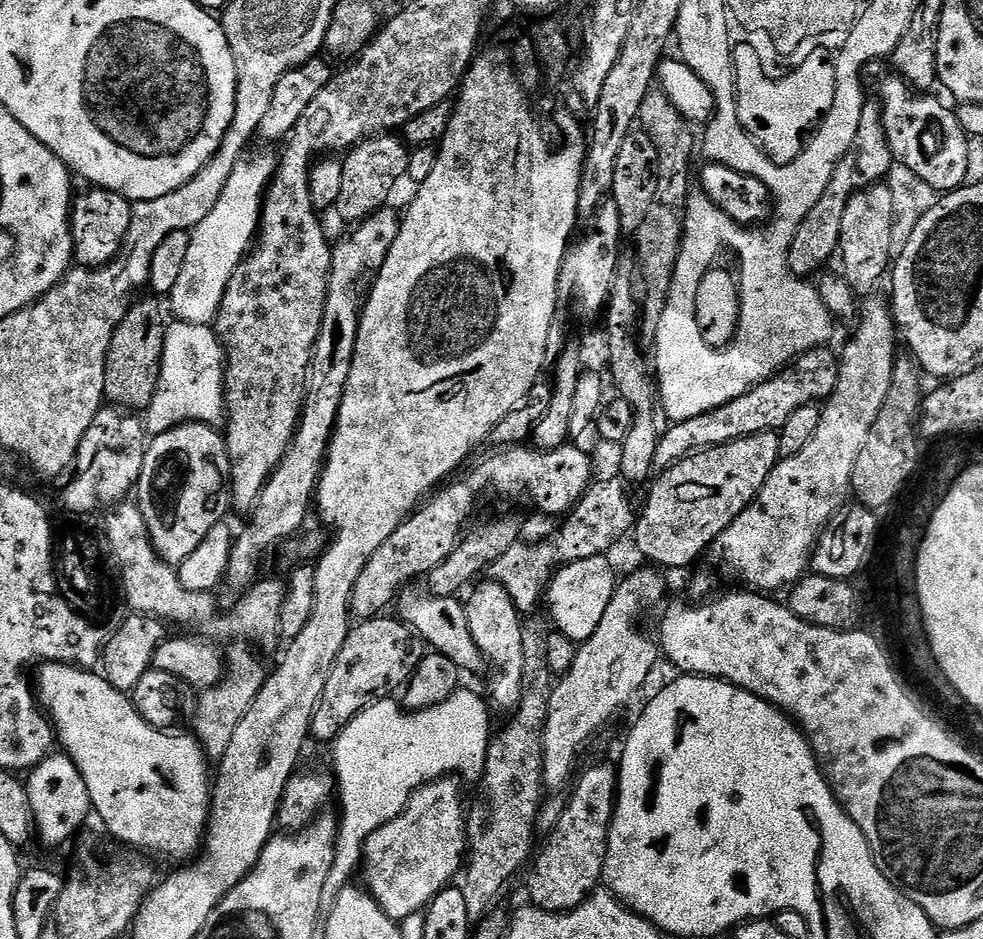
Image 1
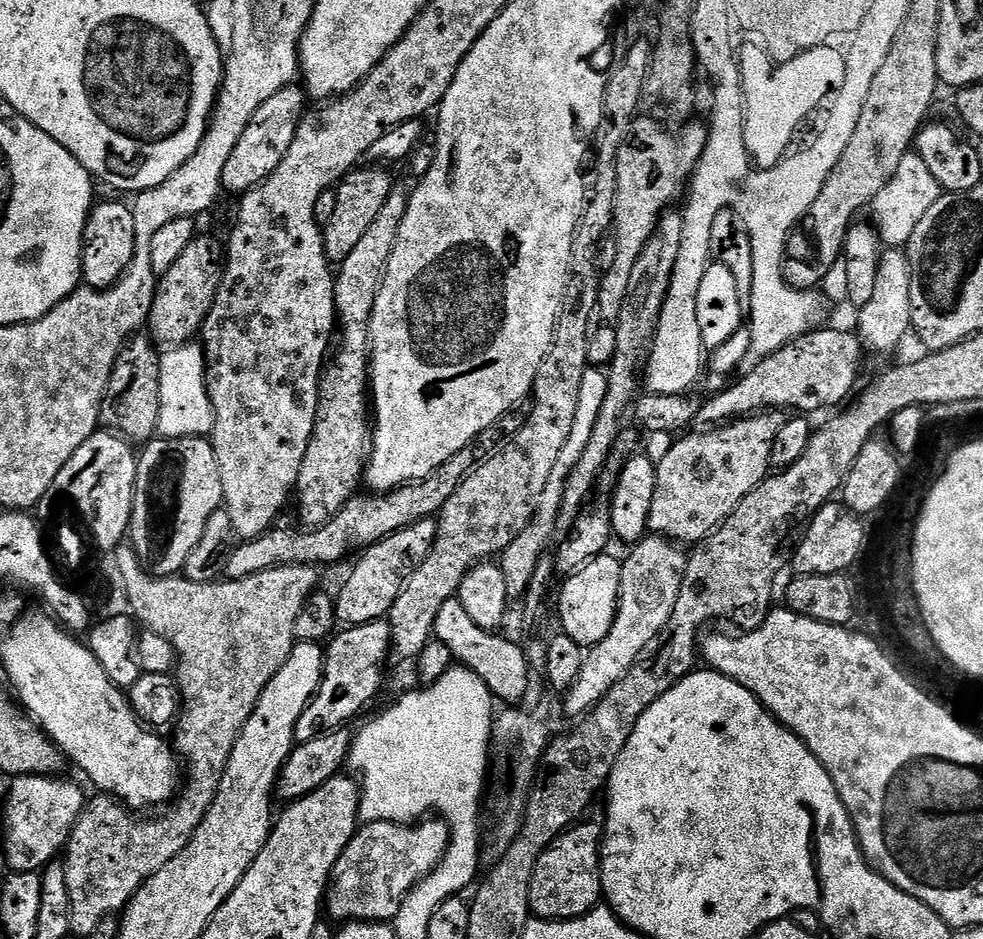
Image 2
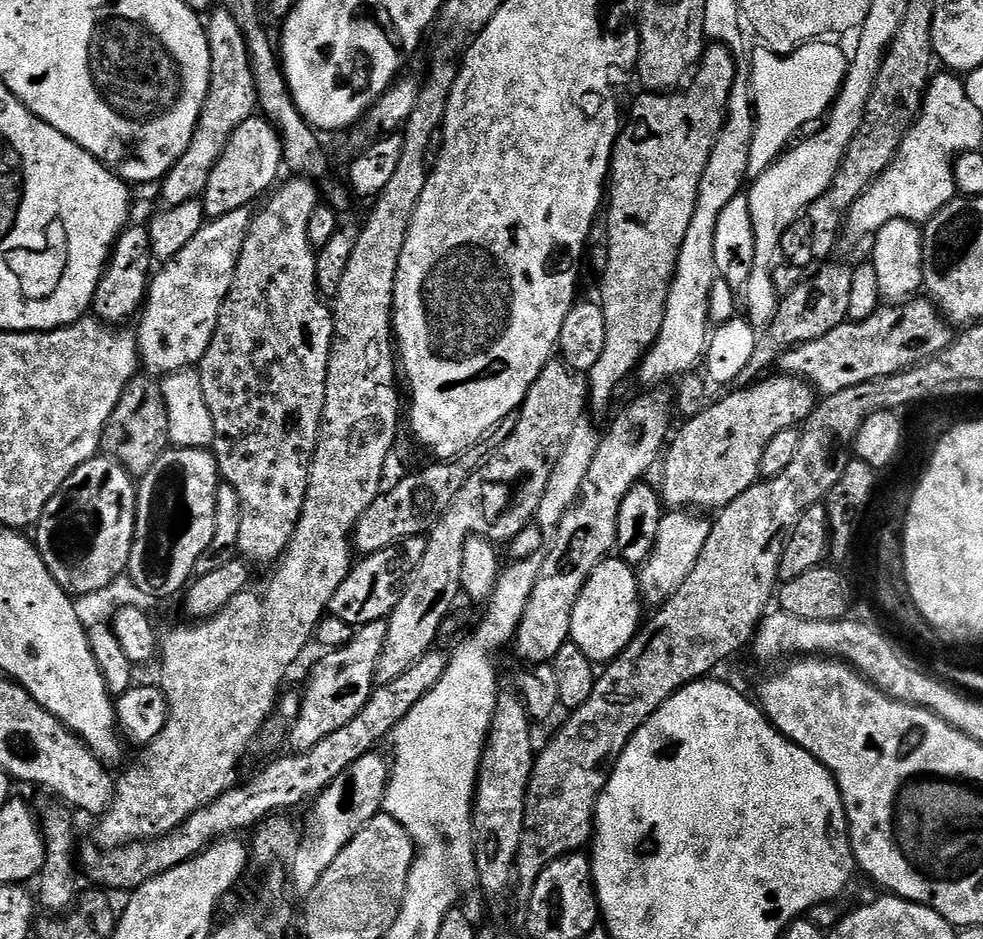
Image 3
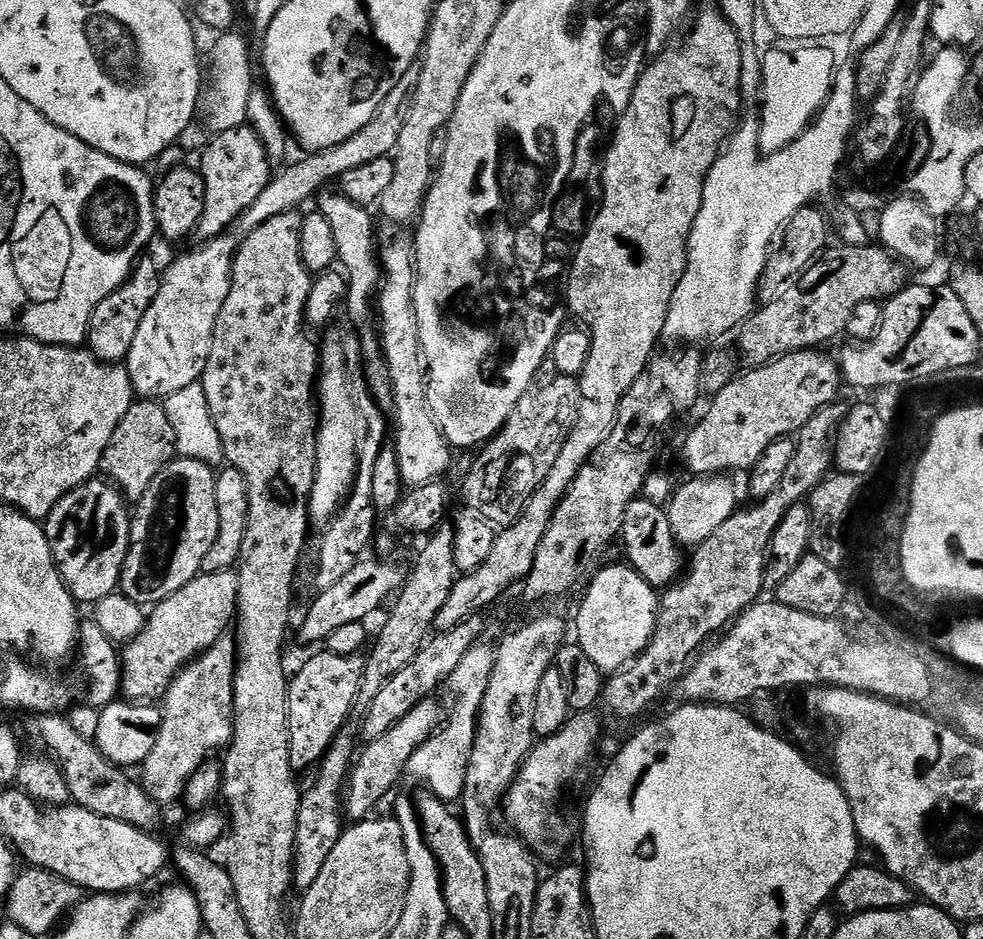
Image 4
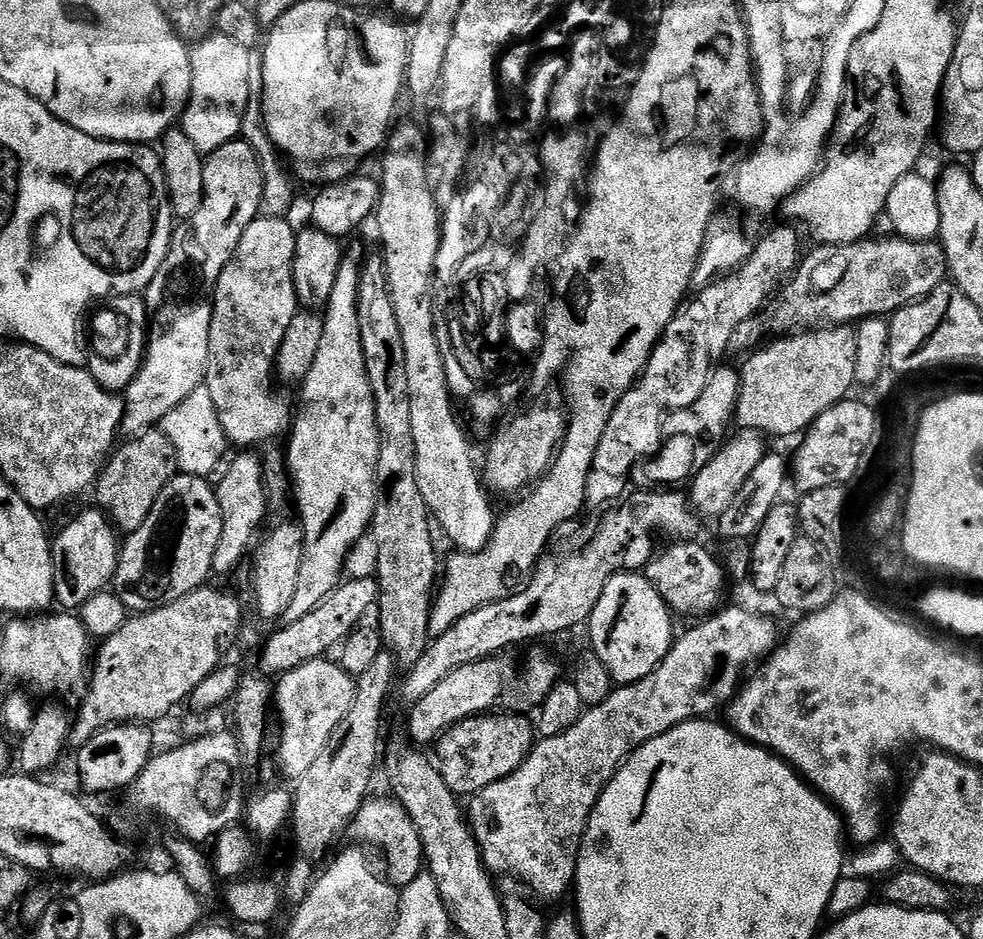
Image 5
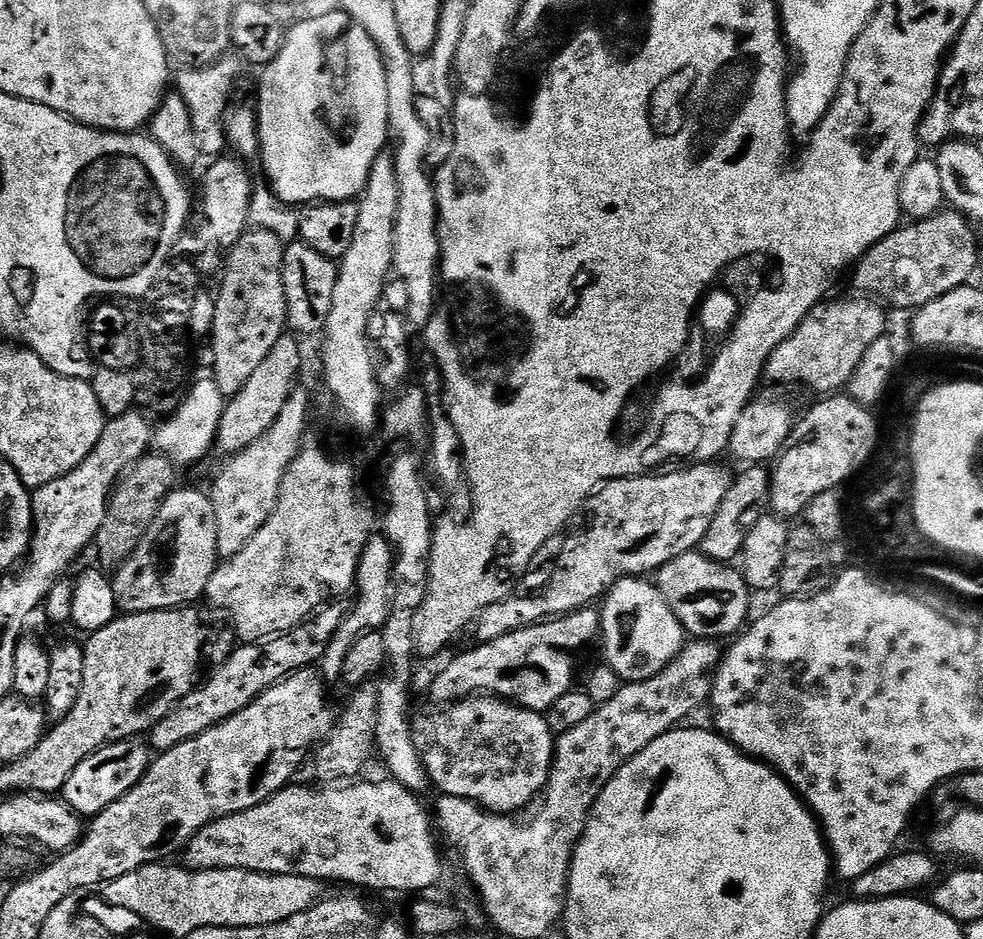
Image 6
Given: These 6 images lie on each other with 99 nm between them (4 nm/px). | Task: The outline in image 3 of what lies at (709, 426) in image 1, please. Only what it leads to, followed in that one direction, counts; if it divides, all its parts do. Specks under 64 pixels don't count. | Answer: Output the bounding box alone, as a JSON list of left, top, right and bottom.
[779,299,954,396]

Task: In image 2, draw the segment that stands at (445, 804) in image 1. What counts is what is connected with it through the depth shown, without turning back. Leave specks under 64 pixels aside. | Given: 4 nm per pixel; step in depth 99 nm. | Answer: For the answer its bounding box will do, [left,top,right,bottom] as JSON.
[326,818,450,922]

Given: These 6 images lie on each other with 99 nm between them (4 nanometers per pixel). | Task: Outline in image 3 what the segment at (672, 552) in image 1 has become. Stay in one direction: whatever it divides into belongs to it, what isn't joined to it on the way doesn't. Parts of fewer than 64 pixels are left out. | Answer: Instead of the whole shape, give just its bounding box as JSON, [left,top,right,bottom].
[658,374,818,510]

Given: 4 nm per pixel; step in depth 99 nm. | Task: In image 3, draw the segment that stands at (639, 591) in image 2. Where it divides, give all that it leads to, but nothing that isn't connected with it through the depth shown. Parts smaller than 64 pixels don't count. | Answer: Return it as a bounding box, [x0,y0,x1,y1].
[638,510,712,606]

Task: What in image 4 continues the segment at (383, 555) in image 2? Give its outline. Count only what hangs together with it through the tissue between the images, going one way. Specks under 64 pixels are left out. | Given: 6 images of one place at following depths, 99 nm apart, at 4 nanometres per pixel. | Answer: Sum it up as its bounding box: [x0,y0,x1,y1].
[300,558,410,645]

